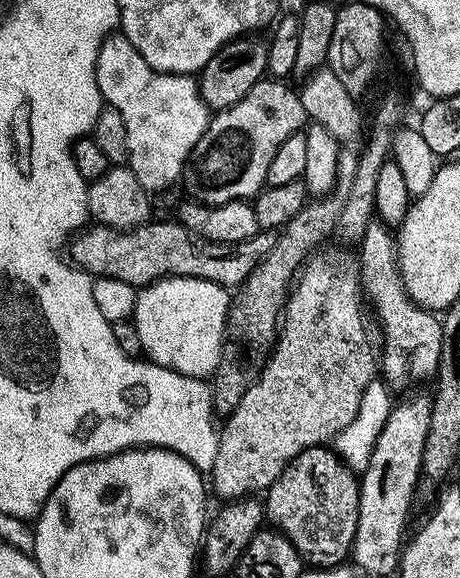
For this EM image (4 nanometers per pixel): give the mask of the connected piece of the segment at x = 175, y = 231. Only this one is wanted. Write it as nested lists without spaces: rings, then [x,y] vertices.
[[[148,221],[139,227],[105,227],[87,225],[70,240],[69,259],[74,266],[86,271],[92,277],[125,281],[136,289],[148,287],[158,279],[176,275],[190,279],[213,281],[228,289],[238,289],[271,249],[276,239],[276,232],[260,229],[251,239],[236,243],[223,259],[225,251],[222,243],[201,241],[187,227],[178,221],[172,223],[155,223]]]

